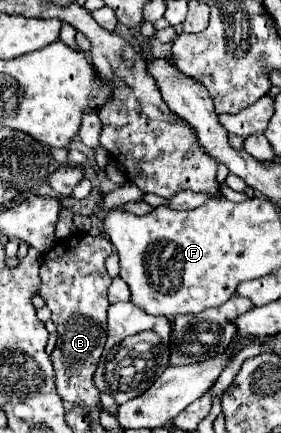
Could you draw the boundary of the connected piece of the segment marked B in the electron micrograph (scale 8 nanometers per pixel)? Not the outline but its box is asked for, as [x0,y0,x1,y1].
[40,232,112,410]

